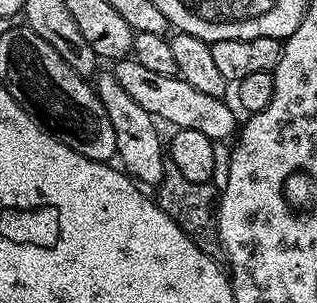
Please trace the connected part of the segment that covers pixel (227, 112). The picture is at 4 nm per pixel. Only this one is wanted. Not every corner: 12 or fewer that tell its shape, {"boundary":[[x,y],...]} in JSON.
{"boundary":[[133,57],[113,74],[156,120],[216,141],[236,134],[236,108]]}

